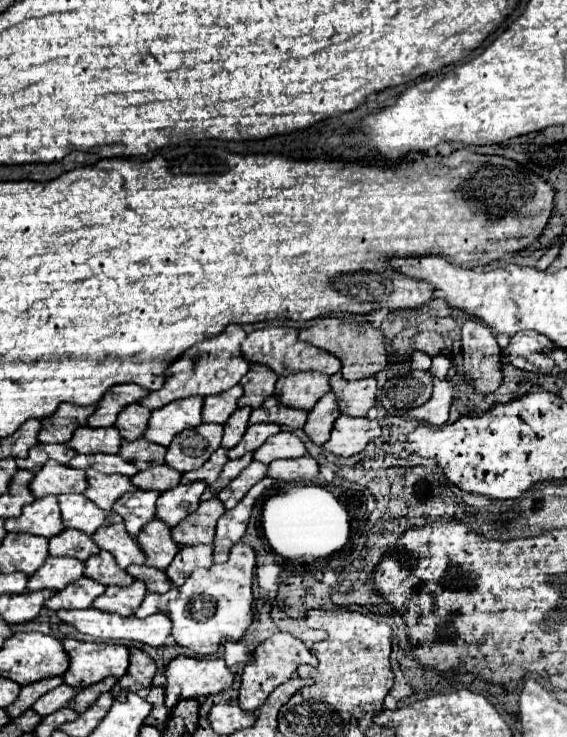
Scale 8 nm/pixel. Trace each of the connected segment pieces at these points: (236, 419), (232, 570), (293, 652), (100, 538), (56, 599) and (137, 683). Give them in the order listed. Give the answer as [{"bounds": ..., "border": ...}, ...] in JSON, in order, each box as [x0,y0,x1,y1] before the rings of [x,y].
[{"bounds":[221,407,251,449],"border":[[[243,407],[243,409],[237,409],[237,411],[231,415],[231,419],[223,425],[225,433],[223,433],[221,447],[231,449],[231,447],[235,447],[235,445],[241,441],[241,437],[243,437],[243,435],[245,435],[245,431],[247,431],[249,413],[251,413],[251,409]]]},{"bounds":[135,543,255,655],"border":[[[235,543],[229,553],[229,561],[223,565],[211,565],[209,569],[195,569],[181,587],[171,587],[165,595],[149,593],[147,599],[135,609],[137,617],[151,613],[165,613],[171,617],[171,637],[177,645],[189,647],[197,655],[217,653],[221,641],[241,639],[253,621],[253,595],[251,577],[255,569],[255,551],[245,543]]]},{"bounds":[239,633,317,711],"border":[[[275,633],[273,637],[259,643],[257,649],[253,651],[253,661],[247,663],[245,669],[243,669],[241,689],[239,689],[239,707],[245,709],[245,711],[259,709],[267,701],[269,693],[275,687],[279,687],[281,683],[285,683],[287,679],[291,679],[295,669],[303,663],[307,663],[311,667],[317,667],[317,659],[311,655],[311,651],[305,647],[305,643],[295,639],[289,633]]]},{"bounds":[91,523,145,569],"border":[[[115,523],[115,525],[107,525],[107,527],[99,527],[99,531],[95,531],[91,535],[91,539],[105,551],[109,551],[115,559],[117,565],[121,569],[133,565],[143,565],[145,563],[145,553],[139,549],[137,541],[127,535],[125,525],[123,523]]]},{"bounds":[45,577,105,611],"border":[[[81,577],[77,581],[73,581],[71,585],[67,585],[63,591],[55,593],[51,599],[47,599],[45,607],[59,611],[59,609],[89,609],[91,603],[95,601],[95,597],[99,597],[105,591],[105,585],[89,579],[89,577]]]},{"bounds":[111,649,157,701],"border":[[[129,649],[129,669],[127,673],[117,681],[117,685],[111,689],[111,695],[115,701],[123,701],[129,691],[141,691],[151,685],[151,679],[155,675],[157,667],[155,661],[141,649]]]}]

